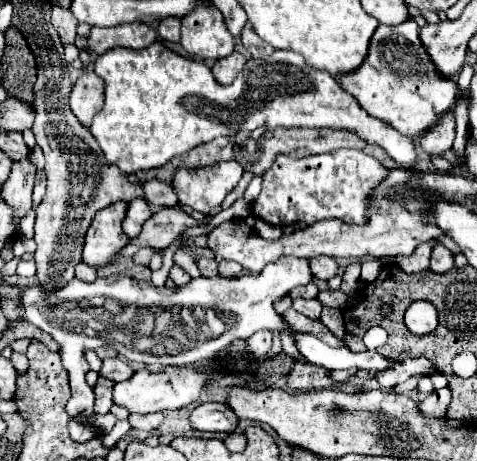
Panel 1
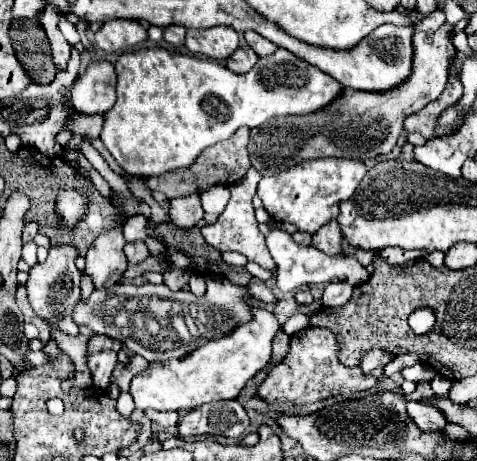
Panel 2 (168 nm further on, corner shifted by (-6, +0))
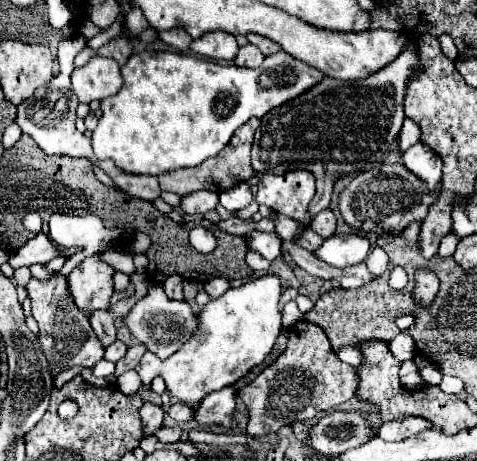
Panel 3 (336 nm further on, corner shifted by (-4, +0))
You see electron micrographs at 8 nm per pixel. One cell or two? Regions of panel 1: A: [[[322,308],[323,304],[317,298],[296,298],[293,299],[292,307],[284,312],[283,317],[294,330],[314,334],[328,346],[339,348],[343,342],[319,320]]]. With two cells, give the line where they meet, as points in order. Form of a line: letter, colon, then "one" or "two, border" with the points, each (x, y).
A: two, border (291, 308), (303, 315), (318, 319)

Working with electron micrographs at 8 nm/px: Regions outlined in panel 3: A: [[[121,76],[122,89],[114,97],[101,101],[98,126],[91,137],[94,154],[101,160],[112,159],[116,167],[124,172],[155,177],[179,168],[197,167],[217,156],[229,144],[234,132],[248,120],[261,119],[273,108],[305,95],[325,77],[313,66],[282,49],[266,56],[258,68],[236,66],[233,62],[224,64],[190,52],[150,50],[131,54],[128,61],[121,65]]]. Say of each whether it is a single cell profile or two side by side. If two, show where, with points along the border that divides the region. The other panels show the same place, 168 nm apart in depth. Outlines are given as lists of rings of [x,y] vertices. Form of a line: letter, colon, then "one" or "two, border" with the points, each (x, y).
A: one

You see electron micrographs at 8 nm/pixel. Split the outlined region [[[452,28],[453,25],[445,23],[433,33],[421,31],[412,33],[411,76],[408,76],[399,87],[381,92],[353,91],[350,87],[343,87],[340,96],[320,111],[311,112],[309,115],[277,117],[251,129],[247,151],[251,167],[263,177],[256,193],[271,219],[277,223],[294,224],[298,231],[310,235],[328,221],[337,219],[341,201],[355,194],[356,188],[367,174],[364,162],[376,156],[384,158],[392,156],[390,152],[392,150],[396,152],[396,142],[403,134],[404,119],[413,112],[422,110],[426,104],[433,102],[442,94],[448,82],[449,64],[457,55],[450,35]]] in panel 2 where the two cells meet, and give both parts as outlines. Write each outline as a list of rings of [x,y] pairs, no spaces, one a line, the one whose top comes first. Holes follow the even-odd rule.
[[[445,23],[433,33],[412,33],[411,76],[399,87],[381,92],[353,91],[350,87],[343,87],[340,96],[320,111],[277,117],[251,129],[247,144],[251,167],[263,177],[319,158],[342,158],[364,163],[376,156],[392,156],[390,152],[396,152],[396,142],[403,134],[404,119],[436,100],[446,87],[449,64],[457,55],[450,35],[452,28],[453,25]]]
[[[342,158],[304,161],[279,174],[263,176],[256,193],[271,219],[277,223],[289,222],[294,224],[298,231],[311,235],[328,221],[337,219],[341,201],[355,194],[356,188],[367,174],[366,167],[359,160]]]

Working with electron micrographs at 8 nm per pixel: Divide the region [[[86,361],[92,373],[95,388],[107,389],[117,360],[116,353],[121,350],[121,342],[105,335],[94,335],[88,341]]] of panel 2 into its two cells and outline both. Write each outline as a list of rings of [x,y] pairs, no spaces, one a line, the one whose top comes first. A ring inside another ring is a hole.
[[[94,335],[90,338],[87,344],[88,351],[90,352],[100,352],[104,350],[118,352],[122,348],[120,341],[105,335]]]
[[[104,350],[100,352],[87,352],[86,361],[90,372],[92,373],[93,385],[95,388],[107,389],[110,377],[116,364],[117,352],[112,350]]]

